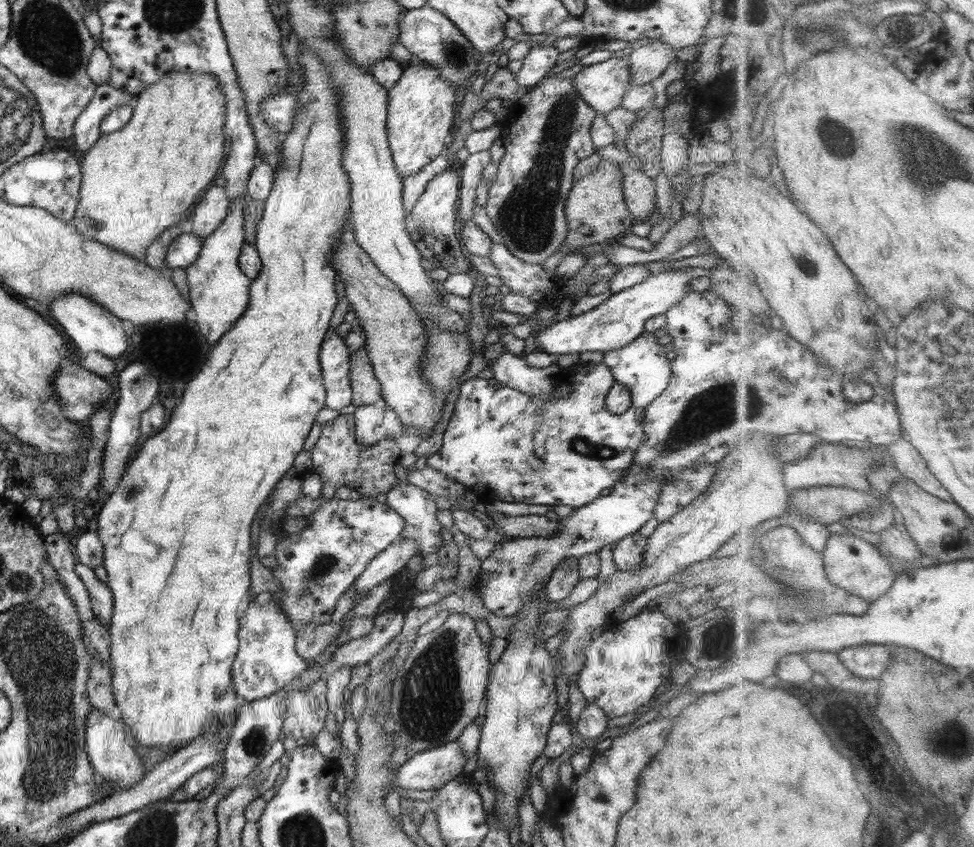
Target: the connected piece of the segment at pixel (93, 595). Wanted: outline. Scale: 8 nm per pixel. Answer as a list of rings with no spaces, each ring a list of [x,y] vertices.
[[[76,561],[75,572],[86,585],[90,597],[90,608],[95,614],[95,617],[101,622],[111,623],[111,616],[113,613],[113,594],[107,583],[102,583],[94,575],[94,570],[86,564],[80,564]]]

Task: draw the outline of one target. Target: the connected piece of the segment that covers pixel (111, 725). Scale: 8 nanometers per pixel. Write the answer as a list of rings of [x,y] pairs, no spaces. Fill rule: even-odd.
[[[92,707],[86,719],[85,741],[86,752],[94,773],[98,778],[114,783],[114,792],[134,787],[147,776],[141,756],[131,743],[129,726],[126,726],[120,718],[115,719]]]

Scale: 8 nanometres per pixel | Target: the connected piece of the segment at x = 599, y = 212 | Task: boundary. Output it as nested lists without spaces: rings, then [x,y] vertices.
[[[611,160],[600,161],[591,174],[582,177],[570,188],[565,202],[568,234],[562,252],[575,252],[589,244],[606,244],[608,238],[624,234],[634,224],[634,215],[625,203],[623,193],[623,167]]]

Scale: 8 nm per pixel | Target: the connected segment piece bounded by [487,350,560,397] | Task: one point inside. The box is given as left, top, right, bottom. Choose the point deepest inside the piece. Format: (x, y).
(510, 370)

